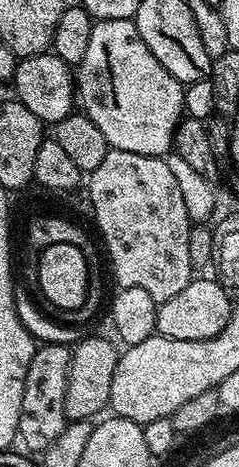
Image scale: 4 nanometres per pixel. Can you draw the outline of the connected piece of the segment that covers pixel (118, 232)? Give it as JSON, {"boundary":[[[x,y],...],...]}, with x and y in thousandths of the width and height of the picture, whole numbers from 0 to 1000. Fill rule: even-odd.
{"boundary":[[[456,317],[444,340],[427,340],[418,355],[364,381],[360,398],[389,437],[393,478],[418,488],[418,499],[435,505],[435,525],[452,531],[452,559],[469,565],[469,585],[485,591],[490,602],[481,608],[506,619],[594,615],[594,623],[611,623],[628,632],[628,640],[644,640],[661,649],[695,640],[728,640],[728,632],[745,632],[745,623],[762,623],[762,615],[778,615],[812,597],[812,578],[795,563],[795,495],[812,478],[787,465],[778,433],[762,426],[762,407],[745,403],[745,390],[728,385],[699,343],[686,336],[577,332],[561,323]]]}

